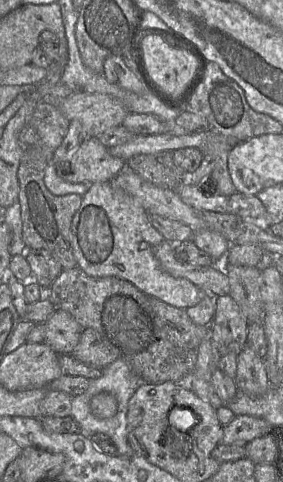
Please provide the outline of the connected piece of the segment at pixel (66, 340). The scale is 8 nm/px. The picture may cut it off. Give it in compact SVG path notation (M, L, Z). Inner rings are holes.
M56 310L44 323L45 341L57 354L72 354L80 340L82 327L64 310Z

